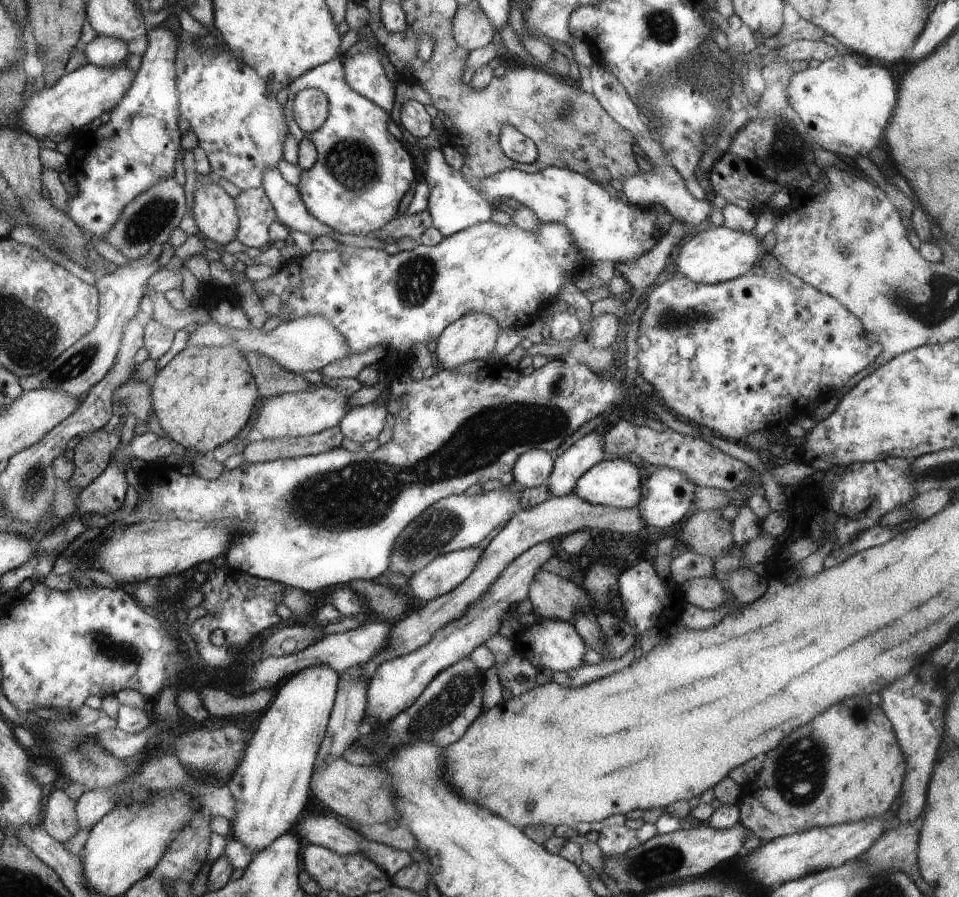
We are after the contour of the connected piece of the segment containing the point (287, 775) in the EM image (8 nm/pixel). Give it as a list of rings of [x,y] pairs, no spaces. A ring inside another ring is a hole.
[[[328,665],[308,667],[285,679],[278,686],[273,701],[261,713],[255,731],[250,734],[249,746],[234,778],[226,782],[236,808],[235,819],[230,822],[230,836],[254,855],[294,830],[308,800],[312,798],[311,776],[316,770],[319,748],[326,738],[340,679],[340,674]]]

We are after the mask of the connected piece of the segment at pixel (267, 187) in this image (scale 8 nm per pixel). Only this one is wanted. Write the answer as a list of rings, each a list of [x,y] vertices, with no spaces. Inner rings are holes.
[[[278,168],[267,172],[262,188],[270,197],[279,221],[288,228],[305,232],[312,240],[332,232],[328,225],[320,222],[316,216],[312,216],[312,212],[303,203],[299,188],[288,183]]]

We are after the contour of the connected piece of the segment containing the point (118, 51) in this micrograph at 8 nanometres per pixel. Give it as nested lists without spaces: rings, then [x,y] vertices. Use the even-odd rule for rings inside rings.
[[[97,34],[94,40],[86,44],[84,53],[88,63],[109,67],[124,63],[128,56],[127,45],[124,39]]]

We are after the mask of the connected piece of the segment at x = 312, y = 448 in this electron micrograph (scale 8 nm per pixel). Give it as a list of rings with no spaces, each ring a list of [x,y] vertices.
[[[339,425],[318,434],[281,439],[258,439],[243,451],[246,464],[265,463],[278,459],[291,459],[306,455],[317,455],[342,446],[344,435]]]

